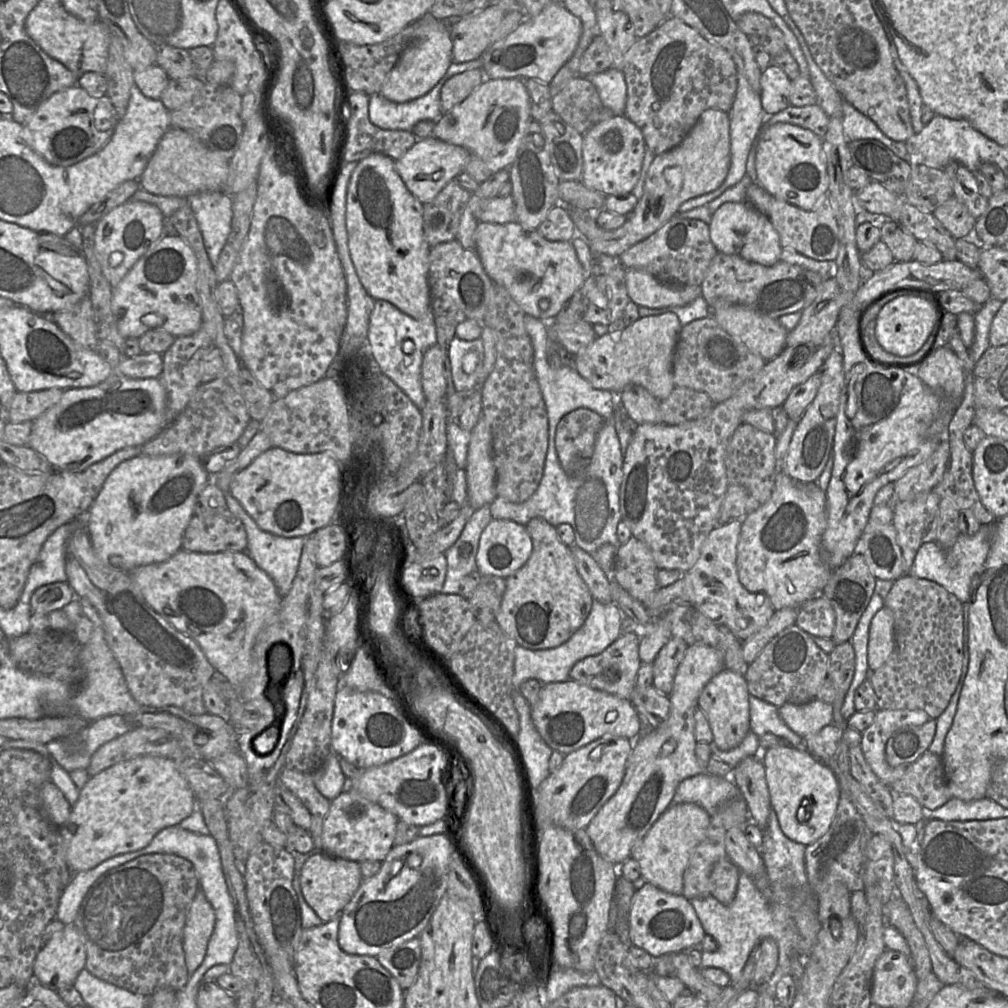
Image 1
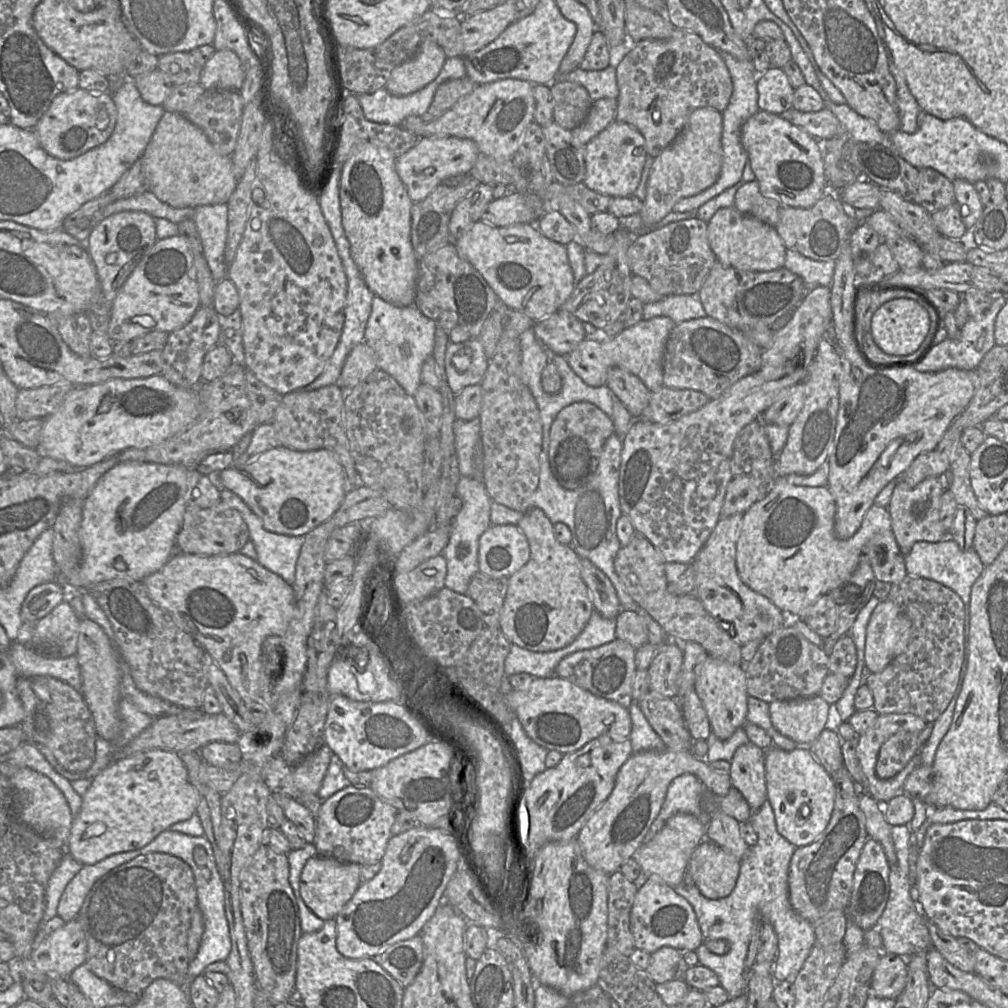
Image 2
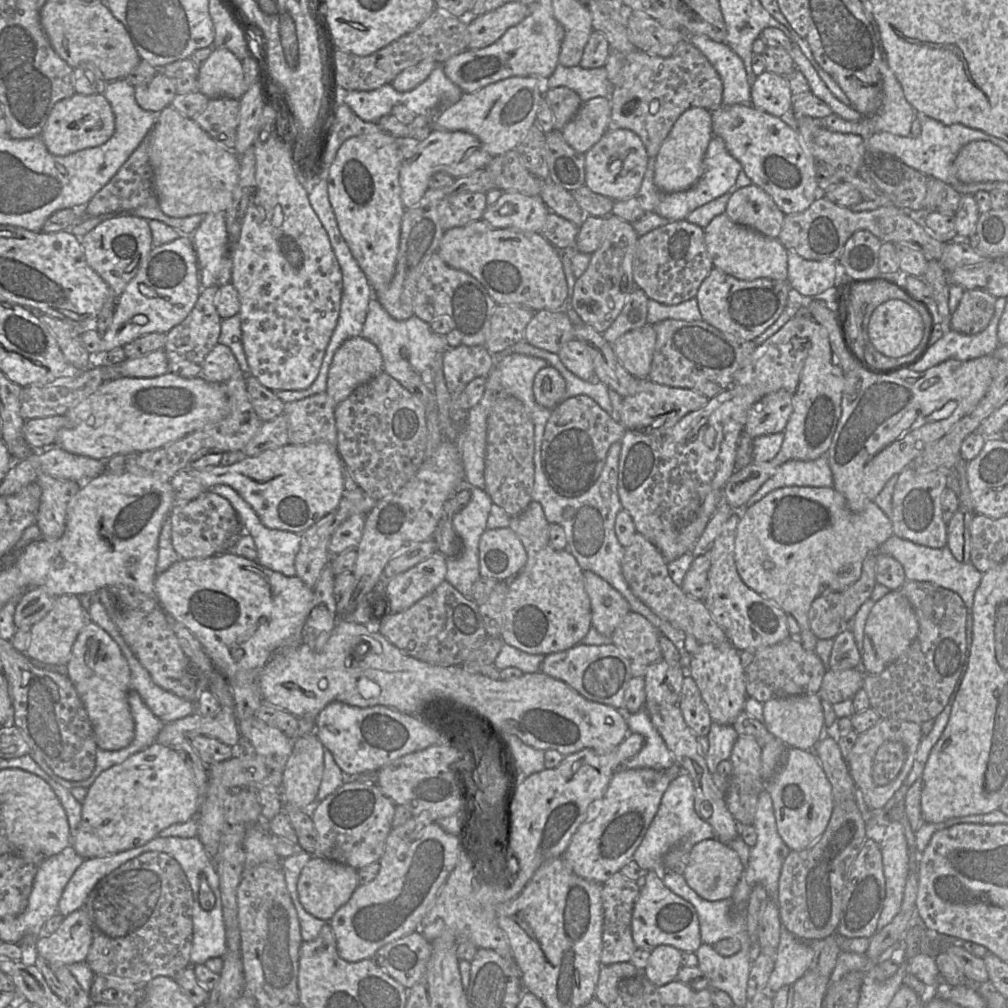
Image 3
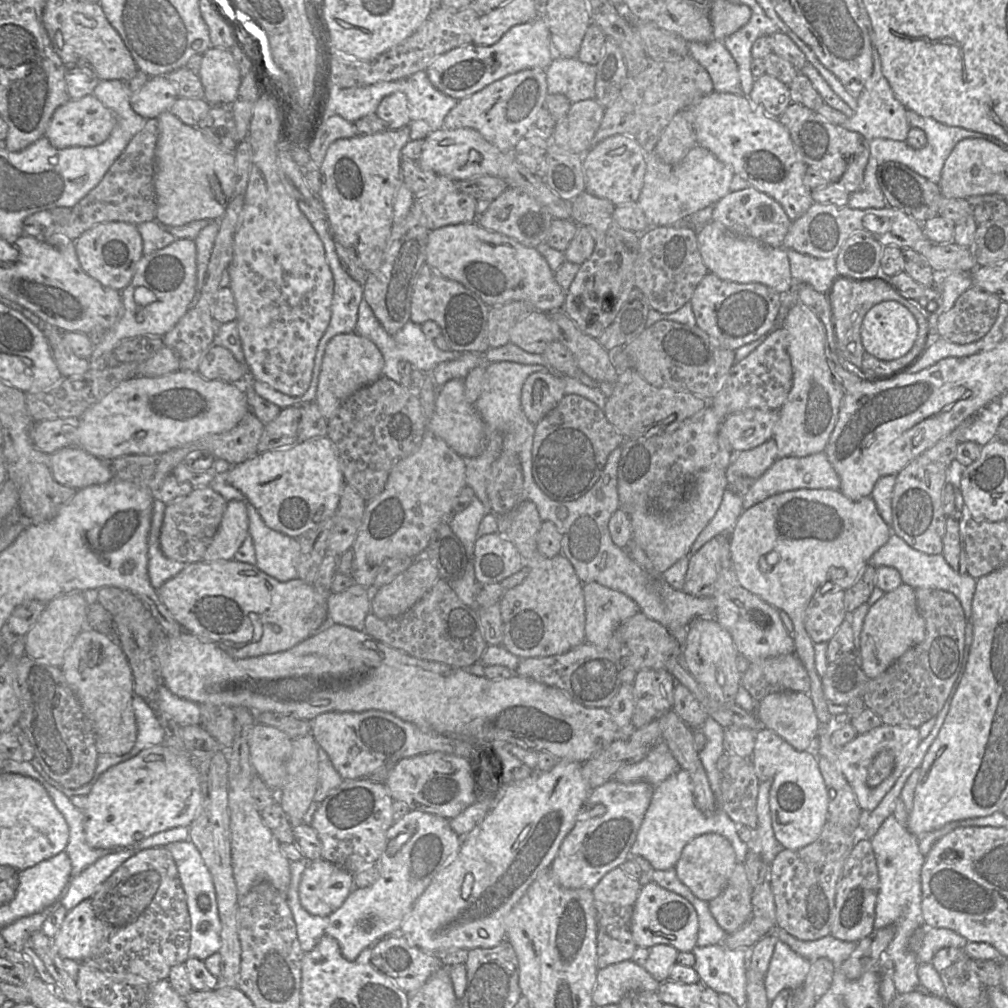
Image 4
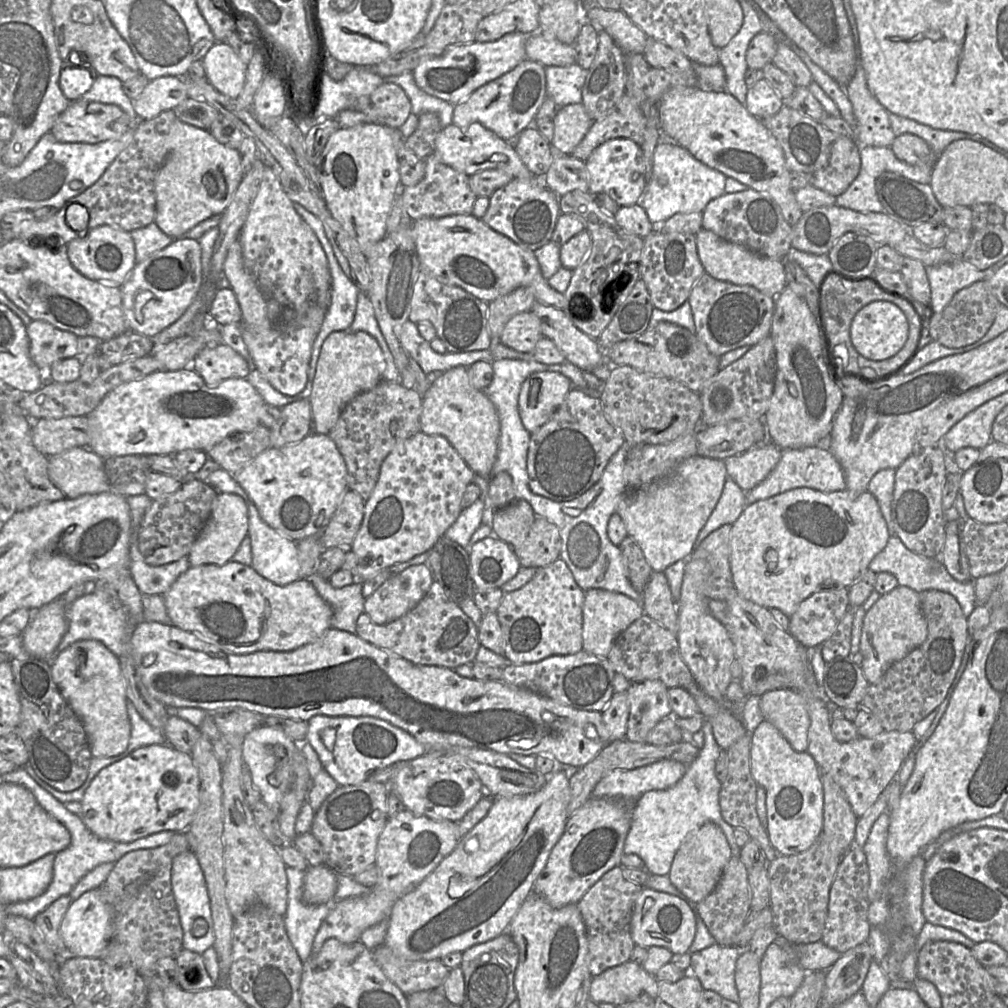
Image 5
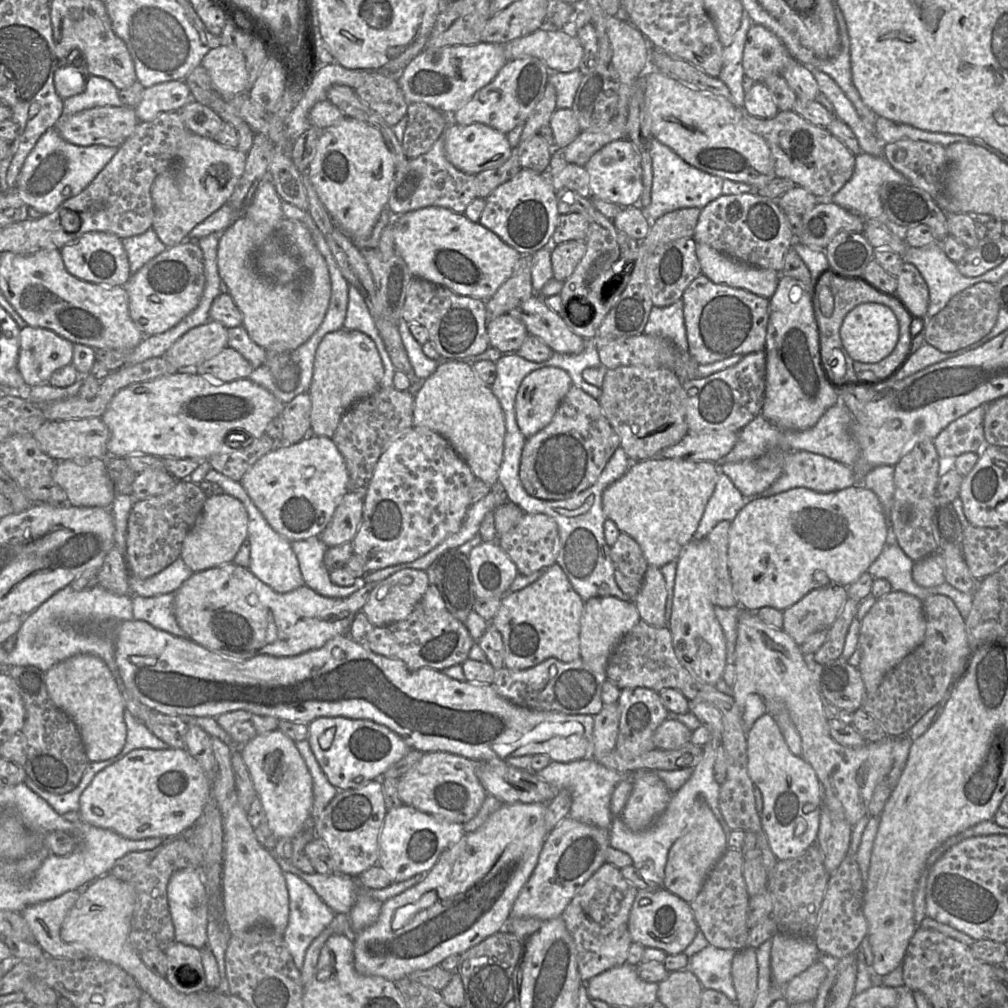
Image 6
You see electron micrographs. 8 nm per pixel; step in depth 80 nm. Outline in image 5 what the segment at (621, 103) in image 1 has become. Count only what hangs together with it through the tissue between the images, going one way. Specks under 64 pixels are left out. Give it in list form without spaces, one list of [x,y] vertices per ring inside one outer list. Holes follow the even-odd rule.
[[[577,62],[568,66],[545,67],[546,94],[557,107],[582,102],[582,87],[587,70]]]

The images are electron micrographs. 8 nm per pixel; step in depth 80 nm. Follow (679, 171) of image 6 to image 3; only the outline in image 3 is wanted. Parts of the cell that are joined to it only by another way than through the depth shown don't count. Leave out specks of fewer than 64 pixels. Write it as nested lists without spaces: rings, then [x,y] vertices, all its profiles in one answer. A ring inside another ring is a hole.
[[[713,136],[703,159],[703,170],[697,181],[689,188],[677,192],[664,192],[654,183],[655,158],[649,157],[649,169],[645,171],[640,189],[635,196],[646,212],[654,212],[669,221],[683,220],[696,208],[725,194],[735,184],[742,167],[728,151],[719,136]]]

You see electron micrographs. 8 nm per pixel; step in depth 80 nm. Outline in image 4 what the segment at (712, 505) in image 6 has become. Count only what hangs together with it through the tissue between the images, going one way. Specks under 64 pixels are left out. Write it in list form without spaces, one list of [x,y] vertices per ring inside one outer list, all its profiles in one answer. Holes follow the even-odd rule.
[[[728,487],[714,517],[699,534],[691,547],[690,555],[697,552],[706,542],[720,534],[728,534],[732,531],[740,515],[744,511],[743,498],[740,494]]]

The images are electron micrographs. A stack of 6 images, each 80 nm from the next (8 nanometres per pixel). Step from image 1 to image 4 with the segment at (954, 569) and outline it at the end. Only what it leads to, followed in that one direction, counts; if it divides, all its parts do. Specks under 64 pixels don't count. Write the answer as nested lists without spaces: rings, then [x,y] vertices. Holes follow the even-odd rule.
[[[891,533],[888,541],[873,554],[869,564],[895,568],[901,575],[902,584],[908,584],[914,589],[935,588],[953,593],[962,605],[967,622],[970,619],[977,579],[968,573],[961,575],[955,572],[942,554],[931,555],[915,550],[898,535]]]

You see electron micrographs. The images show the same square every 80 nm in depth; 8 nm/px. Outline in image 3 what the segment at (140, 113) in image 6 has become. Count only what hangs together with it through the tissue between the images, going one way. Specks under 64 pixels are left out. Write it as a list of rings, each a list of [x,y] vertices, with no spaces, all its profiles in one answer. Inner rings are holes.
[[[157,73],[153,79],[143,86],[135,87],[135,99],[137,104],[147,111],[161,112],[171,105],[177,95],[173,81],[166,75]]]

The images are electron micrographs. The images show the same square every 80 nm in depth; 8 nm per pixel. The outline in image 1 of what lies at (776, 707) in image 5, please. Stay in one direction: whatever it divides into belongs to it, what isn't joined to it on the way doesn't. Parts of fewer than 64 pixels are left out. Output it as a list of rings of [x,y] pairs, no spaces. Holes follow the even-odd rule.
[[[817,698],[803,704],[784,704],[778,713],[784,723],[803,738],[832,723],[832,703]]]

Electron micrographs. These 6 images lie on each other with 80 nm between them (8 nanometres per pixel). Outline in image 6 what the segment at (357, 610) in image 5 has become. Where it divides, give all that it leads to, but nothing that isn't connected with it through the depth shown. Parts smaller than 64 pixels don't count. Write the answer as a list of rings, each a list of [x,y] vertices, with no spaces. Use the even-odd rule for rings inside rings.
[[[320,537],[292,541],[290,544],[297,557],[305,585],[317,594],[329,598],[345,598],[363,586],[362,578],[356,578],[356,583],[352,586],[337,586],[331,582],[330,572],[323,562],[328,547]]]

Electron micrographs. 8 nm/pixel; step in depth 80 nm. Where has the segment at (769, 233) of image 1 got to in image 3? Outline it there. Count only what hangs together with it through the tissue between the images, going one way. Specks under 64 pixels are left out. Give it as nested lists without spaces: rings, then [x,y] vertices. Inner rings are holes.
[[[725,213],[714,217],[704,228],[704,241],[713,266],[738,279],[788,279],[788,250],[779,239],[737,224]]]

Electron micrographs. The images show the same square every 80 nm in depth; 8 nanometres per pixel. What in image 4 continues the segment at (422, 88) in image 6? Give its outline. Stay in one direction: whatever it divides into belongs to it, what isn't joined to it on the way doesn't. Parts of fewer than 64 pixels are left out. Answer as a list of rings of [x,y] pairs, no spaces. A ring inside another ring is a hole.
[[[537,17],[510,28],[493,45],[470,43],[454,48],[435,58],[425,72],[437,90],[459,101],[509,74],[530,68],[545,70],[555,57],[548,26],[542,17]]]

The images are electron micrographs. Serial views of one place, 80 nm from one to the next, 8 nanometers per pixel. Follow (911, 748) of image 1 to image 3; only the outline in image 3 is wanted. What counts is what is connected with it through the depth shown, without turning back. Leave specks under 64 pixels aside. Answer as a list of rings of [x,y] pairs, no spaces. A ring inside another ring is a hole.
[[[887,741],[876,752],[872,764],[872,779],[878,785],[886,785],[899,774],[906,757],[903,744]]]

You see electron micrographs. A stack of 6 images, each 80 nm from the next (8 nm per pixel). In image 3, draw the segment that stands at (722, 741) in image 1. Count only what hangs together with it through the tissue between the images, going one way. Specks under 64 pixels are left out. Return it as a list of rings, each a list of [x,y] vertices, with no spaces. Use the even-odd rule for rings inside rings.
[[[725,641],[722,644],[700,644],[697,651],[690,656],[688,673],[694,680],[700,695],[709,711],[711,720],[721,725],[732,725],[744,710],[747,699],[745,687],[745,670],[739,651]]]

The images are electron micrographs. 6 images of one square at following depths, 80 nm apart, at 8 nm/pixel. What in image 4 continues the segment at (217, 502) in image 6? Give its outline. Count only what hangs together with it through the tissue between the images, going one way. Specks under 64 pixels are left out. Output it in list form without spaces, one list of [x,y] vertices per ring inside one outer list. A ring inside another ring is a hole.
[[[228,501],[221,523],[203,556],[203,561],[231,560],[249,534],[246,504]]]

